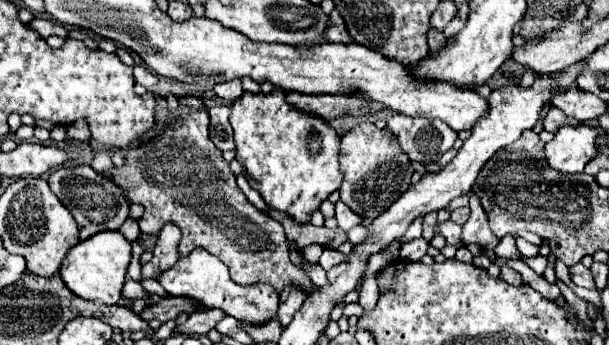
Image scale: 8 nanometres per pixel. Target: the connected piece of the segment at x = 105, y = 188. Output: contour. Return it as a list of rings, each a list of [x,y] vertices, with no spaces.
[[[89,165],[57,169],[49,177],[49,187],[61,199],[61,203],[69,209],[69,213],[75,217],[75,221],[79,223],[81,239],[89,239],[91,235],[95,235],[99,231],[115,231],[125,223],[125,219],[129,215],[129,203],[127,203],[123,191],[107,177],[95,173]]]

